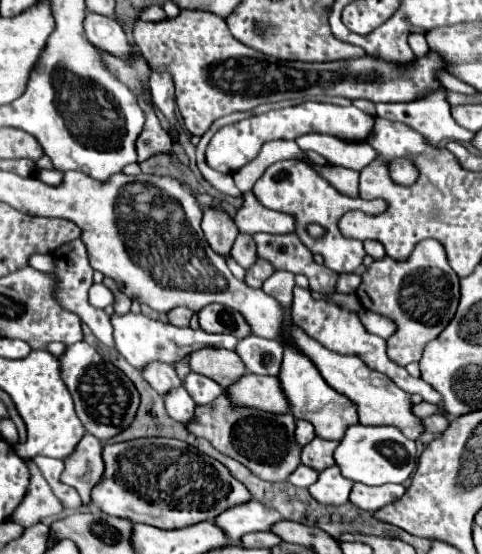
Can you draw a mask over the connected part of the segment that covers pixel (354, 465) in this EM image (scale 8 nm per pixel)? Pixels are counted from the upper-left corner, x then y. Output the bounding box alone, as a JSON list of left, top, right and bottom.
[333,423,417,485]

